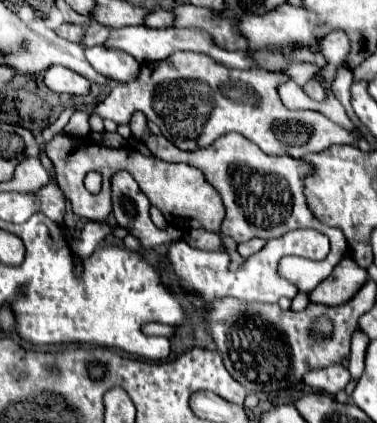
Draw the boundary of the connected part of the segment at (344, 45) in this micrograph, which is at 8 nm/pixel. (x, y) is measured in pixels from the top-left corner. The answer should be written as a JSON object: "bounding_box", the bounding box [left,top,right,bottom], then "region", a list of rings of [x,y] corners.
{"bounding_box":[320,31,350,83],"region":[[[334,31],[322,39],[322,55],[328,59],[328,65],[320,69],[320,75],[328,83],[332,83],[336,75],[336,67],[346,61],[346,53],[350,53],[350,39],[346,37],[346,33]]]}

